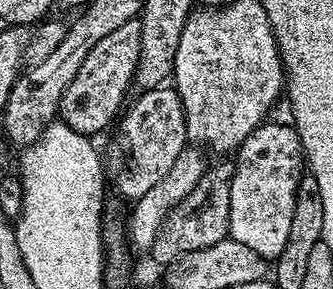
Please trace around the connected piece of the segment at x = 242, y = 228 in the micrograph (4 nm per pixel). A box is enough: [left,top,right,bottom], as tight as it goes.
[230,120,304,260]

